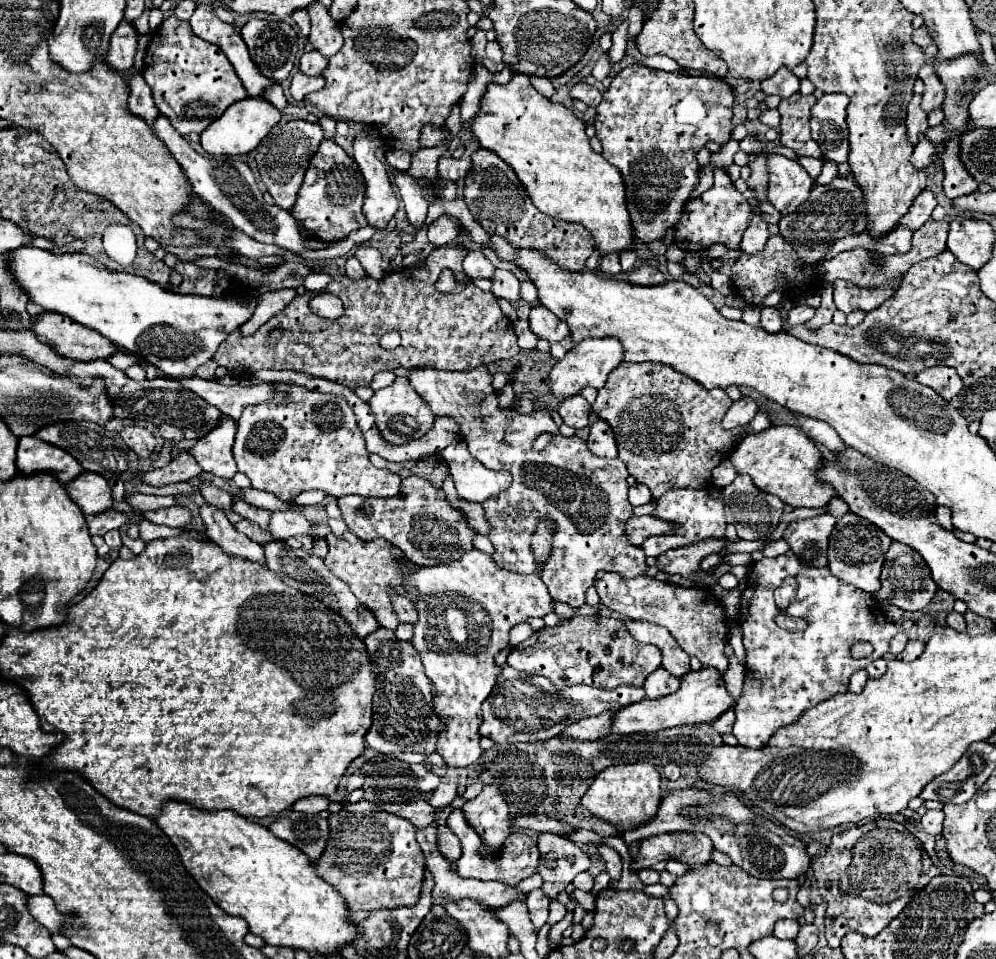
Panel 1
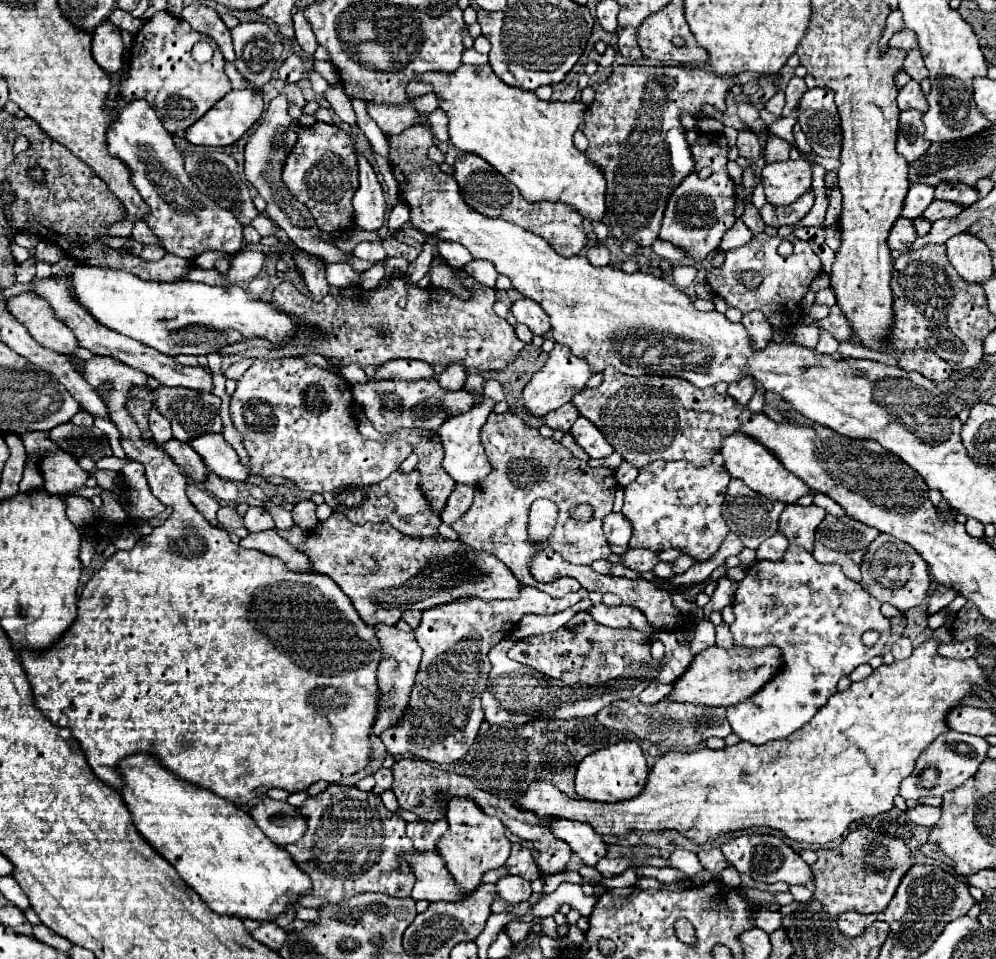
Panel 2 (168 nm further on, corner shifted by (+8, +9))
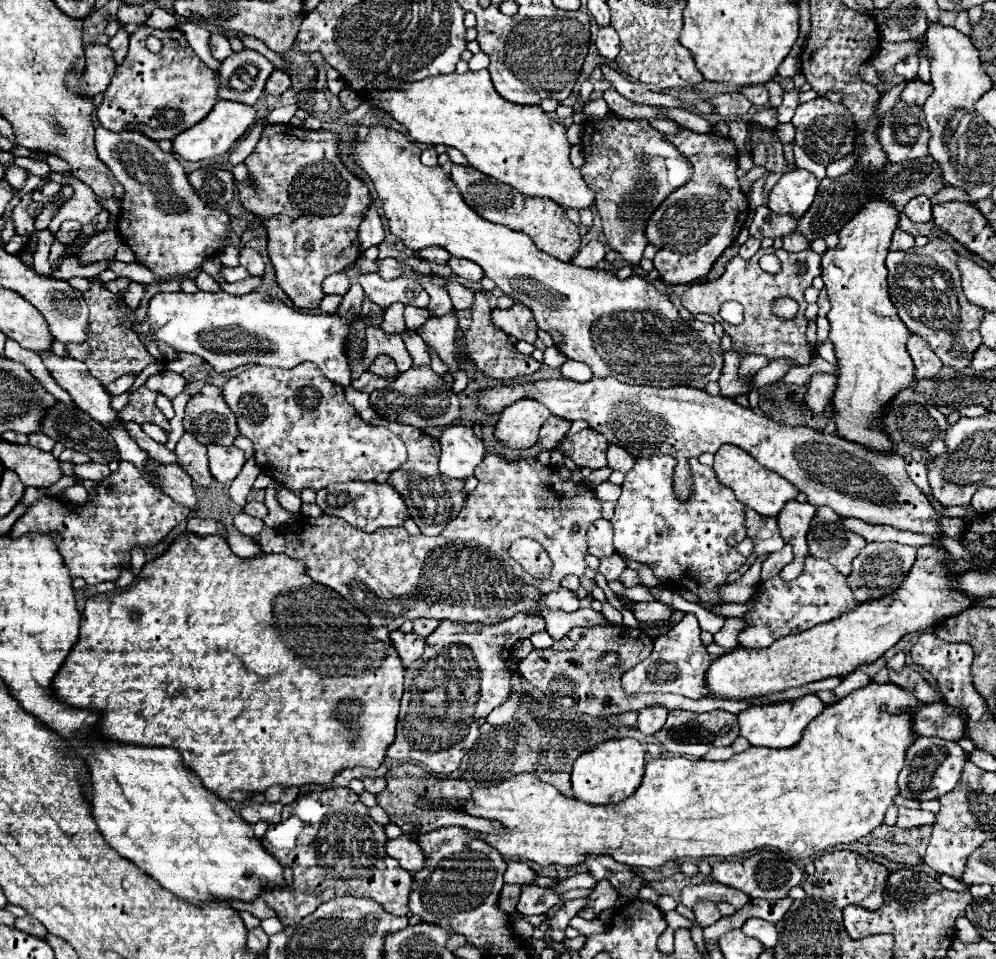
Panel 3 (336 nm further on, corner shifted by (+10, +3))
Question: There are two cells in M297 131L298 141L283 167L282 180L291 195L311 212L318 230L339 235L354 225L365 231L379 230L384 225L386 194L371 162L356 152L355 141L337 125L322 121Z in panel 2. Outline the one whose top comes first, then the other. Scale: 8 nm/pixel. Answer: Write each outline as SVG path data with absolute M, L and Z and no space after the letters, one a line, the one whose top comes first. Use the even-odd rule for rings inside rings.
M322 121L297 131L298 141L283 167L285 186L311 212L318 230L339 235L349 232L354 226L352 199L359 186L355 141L337 125Z
M357 155L359 186L352 199L354 225L365 231L377 231L384 225L386 194L371 162L363 155Z

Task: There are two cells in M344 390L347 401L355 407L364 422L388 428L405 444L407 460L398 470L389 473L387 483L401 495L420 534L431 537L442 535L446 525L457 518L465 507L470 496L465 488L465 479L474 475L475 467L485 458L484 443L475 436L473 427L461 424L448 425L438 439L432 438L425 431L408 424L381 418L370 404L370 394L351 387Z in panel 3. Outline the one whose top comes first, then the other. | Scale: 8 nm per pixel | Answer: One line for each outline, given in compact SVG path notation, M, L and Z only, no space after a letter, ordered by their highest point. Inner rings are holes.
M351 387L344 390L347 401L355 407L355 411L357 411L364 422L388 428L405 444L407 460L401 464L398 470L389 473L387 483L393 486L401 495L401 499L403 499L409 511L410 518L419 527L420 534L431 537L442 535L446 525L460 515L468 500L468 496L470 496L470 492L465 488L464 480L449 478L439 471L439 440L428 436L425 431L408 426L408 424L381 418L370 404L370 394L358 392L358 390L354 390Z
M448 425L438 438L438 468L449 478L464 480L474 475L475 467L485 458L484 443L468 425Z

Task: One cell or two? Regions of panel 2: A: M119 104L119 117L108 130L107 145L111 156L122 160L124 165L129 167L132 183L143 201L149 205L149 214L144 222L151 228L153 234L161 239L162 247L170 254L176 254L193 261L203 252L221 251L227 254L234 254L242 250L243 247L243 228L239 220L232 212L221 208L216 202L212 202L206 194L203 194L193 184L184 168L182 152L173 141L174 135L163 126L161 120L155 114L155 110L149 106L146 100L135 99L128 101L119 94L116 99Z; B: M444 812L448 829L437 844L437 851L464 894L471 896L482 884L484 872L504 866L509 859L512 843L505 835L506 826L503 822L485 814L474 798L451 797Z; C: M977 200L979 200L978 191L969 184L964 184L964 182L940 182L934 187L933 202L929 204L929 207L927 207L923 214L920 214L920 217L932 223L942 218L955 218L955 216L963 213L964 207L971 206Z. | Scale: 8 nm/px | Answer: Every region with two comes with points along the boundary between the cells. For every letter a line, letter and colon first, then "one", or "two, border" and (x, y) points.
A: one
B: one
C: two, border (934, 199), (947, 199), (964, 206)

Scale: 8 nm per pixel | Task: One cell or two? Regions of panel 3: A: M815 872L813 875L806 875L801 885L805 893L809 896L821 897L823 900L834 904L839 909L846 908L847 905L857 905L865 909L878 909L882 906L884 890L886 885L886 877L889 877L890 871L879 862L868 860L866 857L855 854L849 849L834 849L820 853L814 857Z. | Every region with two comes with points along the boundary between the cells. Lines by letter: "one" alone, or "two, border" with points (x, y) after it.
A: one

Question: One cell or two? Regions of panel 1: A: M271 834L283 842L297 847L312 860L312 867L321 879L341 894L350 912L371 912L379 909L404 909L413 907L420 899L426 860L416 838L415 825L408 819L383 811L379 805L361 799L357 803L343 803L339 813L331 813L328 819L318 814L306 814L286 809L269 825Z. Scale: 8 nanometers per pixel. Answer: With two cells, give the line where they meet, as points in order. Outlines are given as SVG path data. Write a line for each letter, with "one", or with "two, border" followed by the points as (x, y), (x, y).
A: two, border (328, 819), (329, 837), (321, 854), (312, 860)

